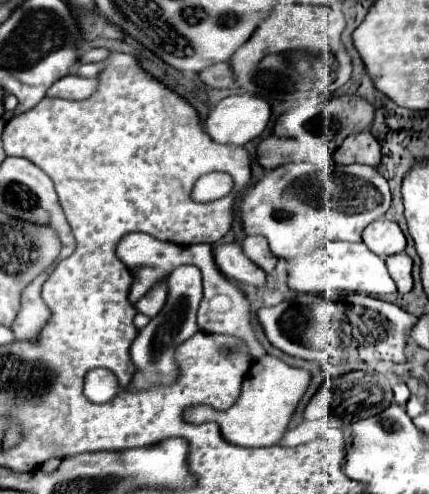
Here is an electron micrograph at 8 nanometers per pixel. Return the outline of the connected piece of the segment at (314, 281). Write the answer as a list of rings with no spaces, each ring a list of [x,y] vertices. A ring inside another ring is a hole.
[[[333,242],[313,254],[301,254],[299,260],[289,262],[289,288],[295,292],[313,292],[323,294],[331,290],[359,292],[359,294],[375,294],[387,296],[397,290],[393,278],[387,272],[385,260],[373,254],[365,244],[351,242]]]

